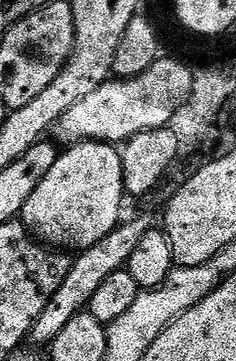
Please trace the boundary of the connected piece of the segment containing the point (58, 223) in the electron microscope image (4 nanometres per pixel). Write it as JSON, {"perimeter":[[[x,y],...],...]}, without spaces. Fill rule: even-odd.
{"perimeter":[[[85,139],[69,144],[69,146],[69,149],[52,166],[49,164],[45,168],[35,189],[29,193],[24,204],[22,224],[35,240],[45,246],[55,247],[57,250],[60,248],[81,251],[105,237],[108,232],[117,227],[121,220],[120,200],[125,200],[126,197],[124,172],[122,171],[120,149],[115,144]]]}

